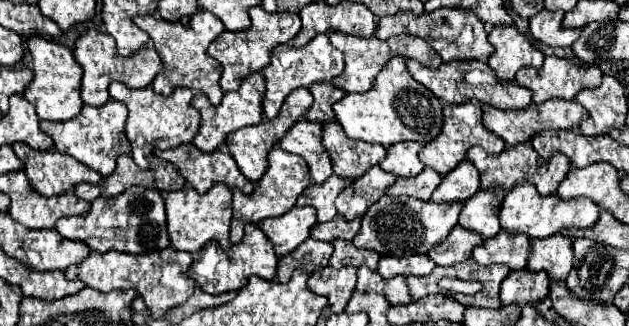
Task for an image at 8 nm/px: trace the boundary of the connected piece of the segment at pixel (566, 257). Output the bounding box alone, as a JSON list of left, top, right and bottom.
[527,235,573,281]

